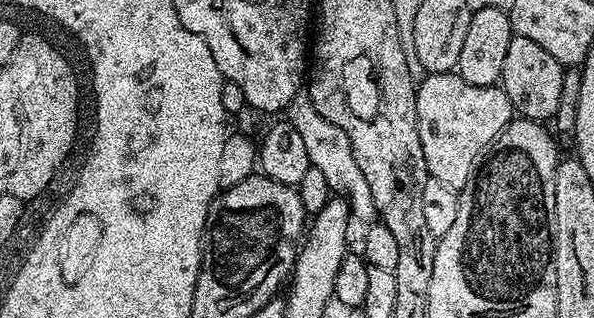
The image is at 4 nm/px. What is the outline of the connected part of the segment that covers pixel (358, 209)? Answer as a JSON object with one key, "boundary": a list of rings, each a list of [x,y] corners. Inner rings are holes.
{"boundary":[[[300,91],[292,98],[291,102],[289,102],[286,107],[285,115],[287,121],[295,125],[295,129],[299,130],[299,134],[302,135],[302,140],[306,144],[310,166],[322,170],[323,177],[326,177],[332,192],[339,195],[346,195],[345,199],[349,204],[352,218],[356,222],[357,220],[361,221],[363,225],[374,222],[378,214],[375,209],[374,199],[371,197],[371,187],[367,184],[367,179],[363,177],[362,170],[359,169],[358,163],[354,161],[354,150],[351,149],[350,138],[347,137],[347,133],[344,133],[337,125],[323,118],[319,111],[315,109],[314,102],[311,101],[311,97],[307,91]]]}

